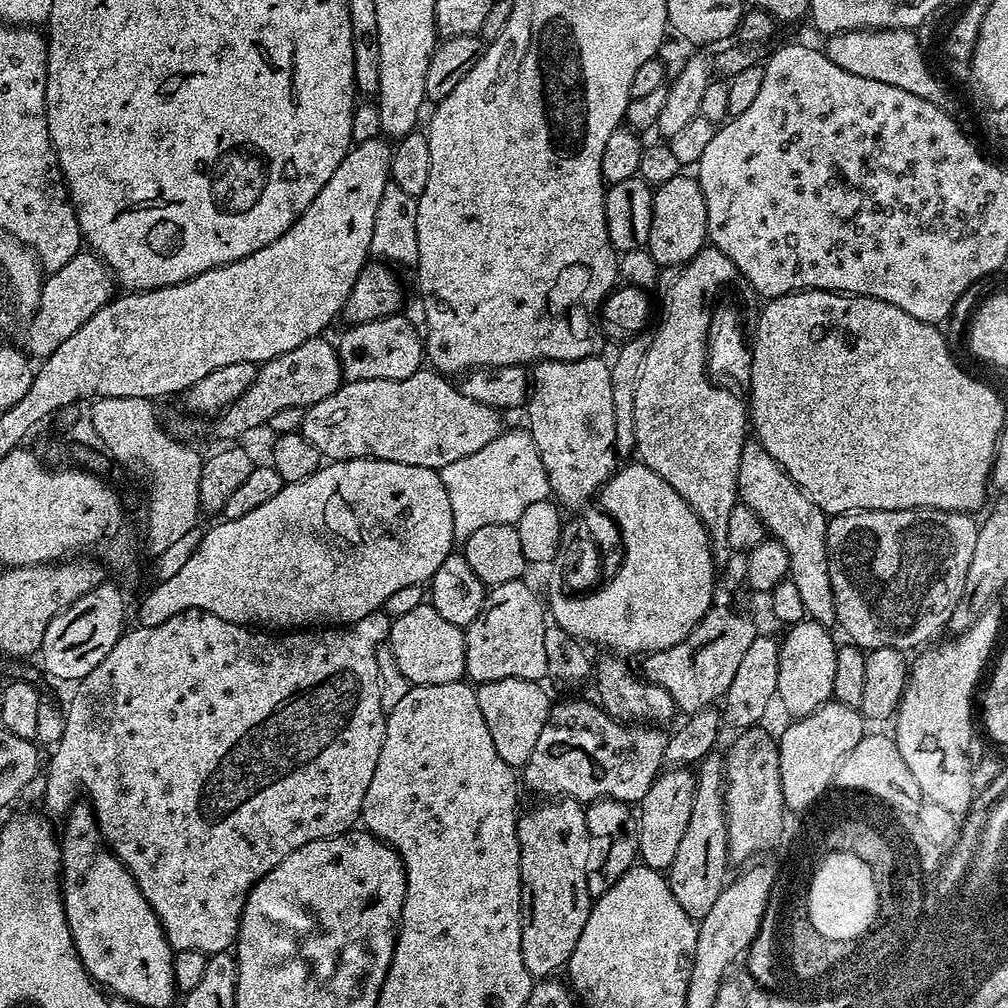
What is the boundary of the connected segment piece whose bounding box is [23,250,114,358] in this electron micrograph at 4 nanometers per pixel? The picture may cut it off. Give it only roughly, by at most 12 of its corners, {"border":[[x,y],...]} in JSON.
{"border":[[82,250],[51,273],[23,347],[49,356],[113,299],[111,268]]}

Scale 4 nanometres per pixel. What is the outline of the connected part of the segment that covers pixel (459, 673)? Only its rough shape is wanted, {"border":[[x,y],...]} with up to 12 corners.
{"border":[[425,602],[386,646],[409,685],[466,676],[465,629]]}

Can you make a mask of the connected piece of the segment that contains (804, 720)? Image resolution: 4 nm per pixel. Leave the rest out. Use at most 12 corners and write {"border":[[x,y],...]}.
{"border":[[833,698],[778,736],[782,798],[808,810],[862,742],[859,708]]}

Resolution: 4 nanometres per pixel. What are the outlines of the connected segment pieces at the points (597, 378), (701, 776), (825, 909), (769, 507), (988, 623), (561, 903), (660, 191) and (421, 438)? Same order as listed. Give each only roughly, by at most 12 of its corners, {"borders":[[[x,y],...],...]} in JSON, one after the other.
{"borders":[[[611,370],[530,372],[526,427],[551,495],[593,499],[618,467]],[[725,761],[695,773],[694,807],[666,869],[697,922],[722,894],[730,861]],[[830,852],[807,881],[824,938],[859,941],[880,915],[872,868]],[[745,443],[738,500],[786,546],[805,617],[836,624],[826,513]],[[998,605],[911,661],[896,745],[921,797],[972,801],[972,695]],[[585,805],[521,815],[522,962],[568,963],[594,903]],[[695,175],[652,194],[646,251],[679,269],[709,243]],[[447,375],[350,380],[300,435],[334,460],[437,470],[501,413]]]}

